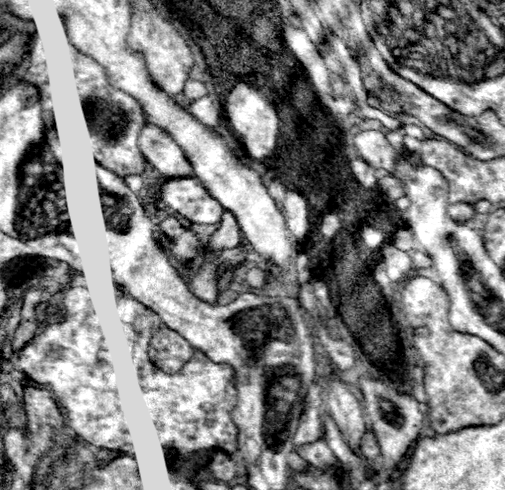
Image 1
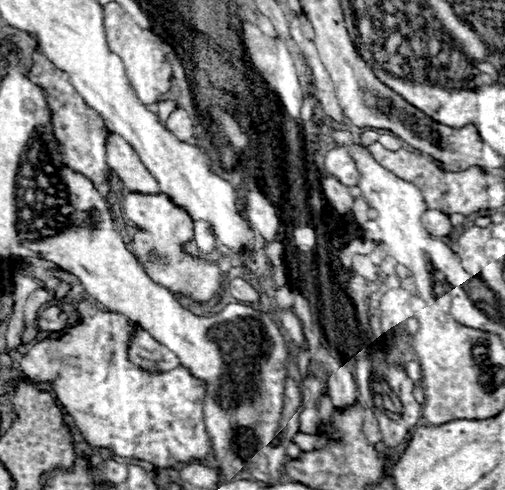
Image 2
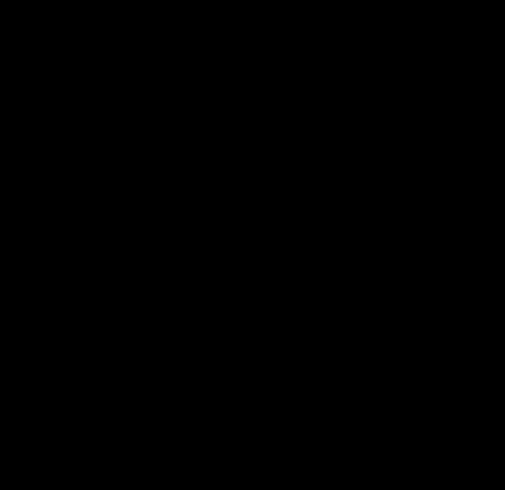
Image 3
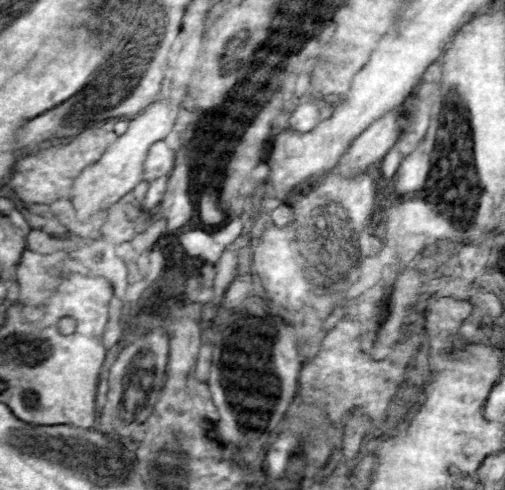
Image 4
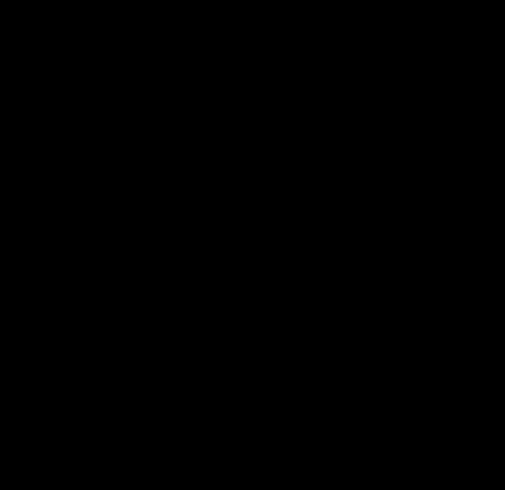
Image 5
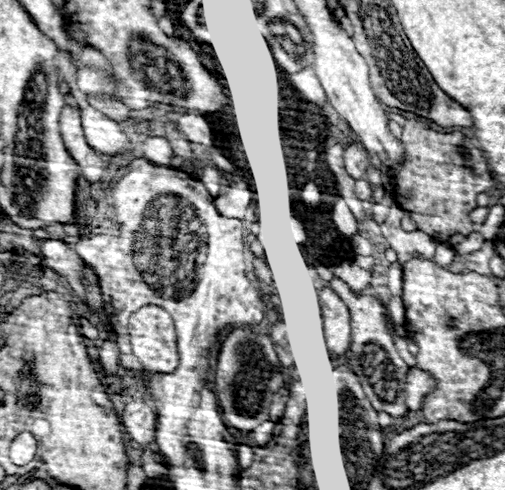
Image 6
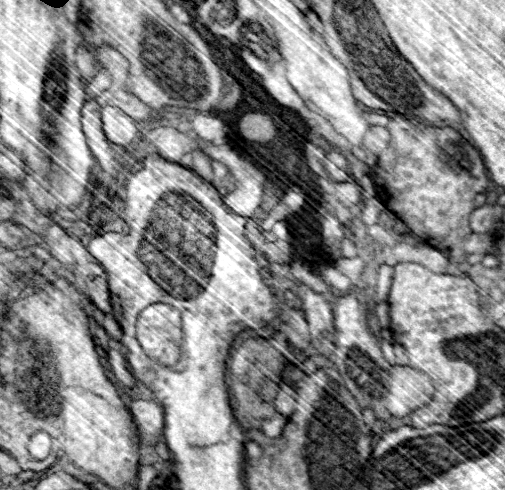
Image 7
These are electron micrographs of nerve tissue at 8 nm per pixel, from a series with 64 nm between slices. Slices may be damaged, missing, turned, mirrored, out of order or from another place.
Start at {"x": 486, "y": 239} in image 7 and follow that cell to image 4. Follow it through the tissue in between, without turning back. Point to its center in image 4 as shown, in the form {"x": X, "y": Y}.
{"x": 37, "y": 242}

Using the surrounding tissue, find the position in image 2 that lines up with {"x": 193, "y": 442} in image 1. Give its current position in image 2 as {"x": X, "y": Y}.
{"x": 169, "y": 455}

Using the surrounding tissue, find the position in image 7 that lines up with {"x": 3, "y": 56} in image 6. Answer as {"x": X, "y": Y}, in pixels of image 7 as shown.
{"x": 21, "y": 52}

